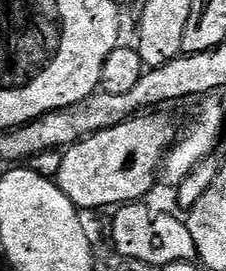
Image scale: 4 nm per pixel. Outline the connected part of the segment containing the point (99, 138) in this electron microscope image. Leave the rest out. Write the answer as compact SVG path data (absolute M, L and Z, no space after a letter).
M137 114L131 120L124 120L118 126L110 126L110 130L96 132L79 140L69 148L63 149L60 165L56 168L54 181L57 186L70 198L70 202L79 210L86 208L104 208L107 204L119 206L143 201L149 191L158 183L160 164L165 154L178 139L176 128L168 116L160 114Z

